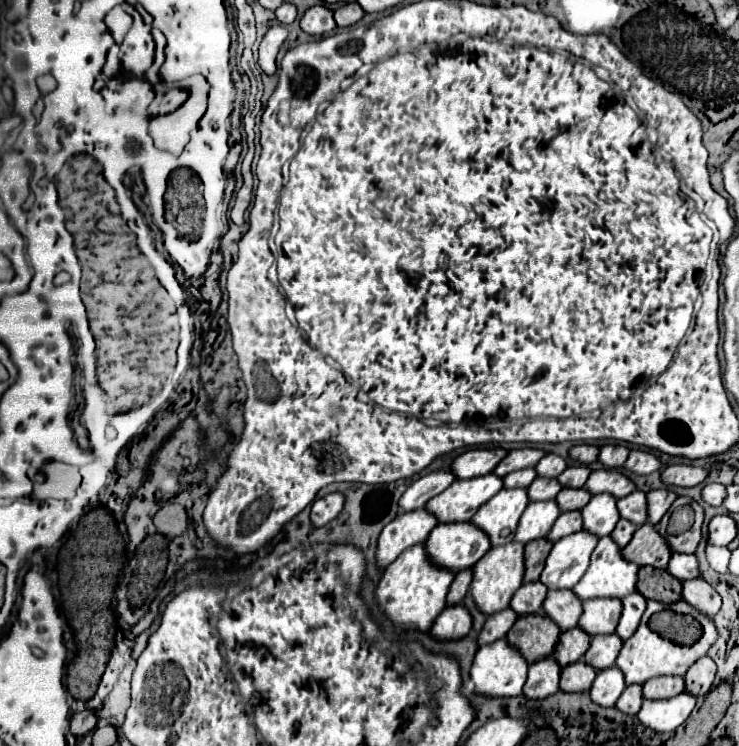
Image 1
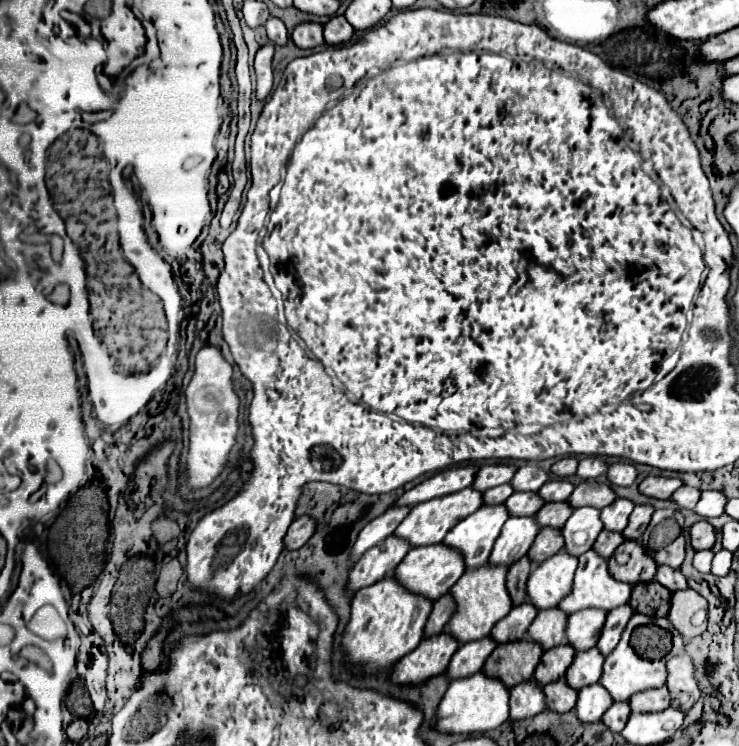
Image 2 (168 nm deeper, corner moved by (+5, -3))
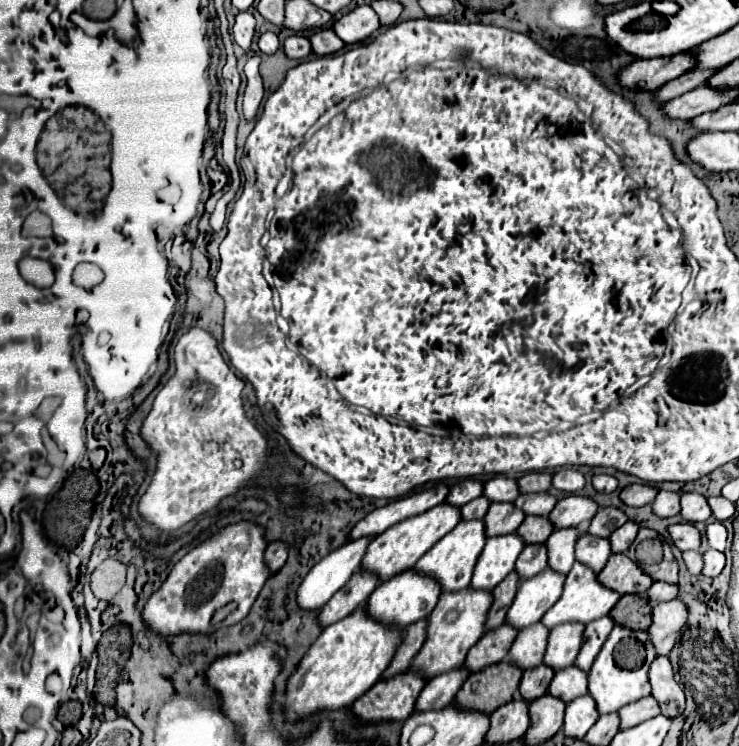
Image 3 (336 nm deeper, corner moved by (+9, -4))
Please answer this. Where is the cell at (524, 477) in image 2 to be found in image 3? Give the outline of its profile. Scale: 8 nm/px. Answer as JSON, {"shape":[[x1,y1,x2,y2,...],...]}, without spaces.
{"shape":[[492,477,484,485,484,495,490,497,490,501,516,501,520,487,514,477]]}

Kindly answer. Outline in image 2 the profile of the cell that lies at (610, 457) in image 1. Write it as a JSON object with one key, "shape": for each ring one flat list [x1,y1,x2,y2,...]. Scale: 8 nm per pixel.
{"shape":[[588,456,588,458,582,458,580,464,578,464,578,470,576,470,576,476,582,478,582,480,594,480,602,474,606,474,608,470,608,464,602,462,600,458,594,458,594,456]]}

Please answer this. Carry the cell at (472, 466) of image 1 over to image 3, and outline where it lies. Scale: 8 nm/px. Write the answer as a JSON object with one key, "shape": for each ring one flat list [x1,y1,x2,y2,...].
{"shape":[[438,483,430,489,422,489,408,497,396,499,380,509,374,509,352,529,352,539,362,537,362,535,378,535,378,533,386,531,388,527,392,527,412,515,424,513,430,507,442,503,448,497,448,491,450,491,450,487,446,483]]}

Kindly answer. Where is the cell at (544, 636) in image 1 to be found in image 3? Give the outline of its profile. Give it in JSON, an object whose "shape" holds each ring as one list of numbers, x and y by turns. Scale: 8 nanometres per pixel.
{"shape":[[510,661,488,665,464,681,454,703,458,707,492,713,512,699,512,695,518,691,522,673,524,671]]}

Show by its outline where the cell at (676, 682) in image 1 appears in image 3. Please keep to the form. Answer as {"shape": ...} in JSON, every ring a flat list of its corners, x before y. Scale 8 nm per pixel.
{"shape":[[650,695,650,697,644,697,640,701,634,701,622,707,618,715,620,715,620,729,628,729,632,725,638,725,640,721,648,721,660,715,660,707,658,707,658,701]]}

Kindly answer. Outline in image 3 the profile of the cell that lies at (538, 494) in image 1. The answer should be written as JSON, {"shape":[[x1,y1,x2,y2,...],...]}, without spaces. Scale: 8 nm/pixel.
{"shape":[[492,503,484,523,488,529,488,537,496,535,496,533,512,533,520,527,520,523,524,521,524,511,518,509,514,503]]}

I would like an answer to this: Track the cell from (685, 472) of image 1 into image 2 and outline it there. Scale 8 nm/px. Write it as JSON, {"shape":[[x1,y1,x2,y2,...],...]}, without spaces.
{"shape":[[648,476,638,484,640,494,650,496,650,498,670,498,674,490,682,486,682,480,678,478,664,478,664,476]]}

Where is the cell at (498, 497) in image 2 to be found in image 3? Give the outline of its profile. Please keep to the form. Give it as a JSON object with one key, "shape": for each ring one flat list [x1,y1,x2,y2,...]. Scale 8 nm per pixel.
{"shape":[[480,495,462,507,462,519,482,519,490,507,490,499]]}

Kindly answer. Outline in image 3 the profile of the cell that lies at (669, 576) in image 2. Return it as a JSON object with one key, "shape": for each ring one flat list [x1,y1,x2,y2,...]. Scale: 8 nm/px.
{"shape":[[654,581,654,585,648,589,648,601,652,601,652,605,660,601,672,601,676,597,678,597,678,585,666,581]]}

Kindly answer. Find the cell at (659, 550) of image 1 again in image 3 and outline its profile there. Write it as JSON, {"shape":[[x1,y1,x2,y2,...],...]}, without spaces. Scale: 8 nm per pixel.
{"shape":[[620,553,610,555,606,567,598,573,598,581,604,583,608,589,618,591,620,595,646,595,646,591,654,583,652,577,646,575,630,557]]}

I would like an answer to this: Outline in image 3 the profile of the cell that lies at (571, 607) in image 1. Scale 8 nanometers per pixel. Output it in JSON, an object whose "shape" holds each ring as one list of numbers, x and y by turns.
{"shape":[[534,623,522,631,518,631,516,641,508,653,508,659,520,669,532,669,542,663,546,645,548,645,550,629,544,629,542,623]]}

